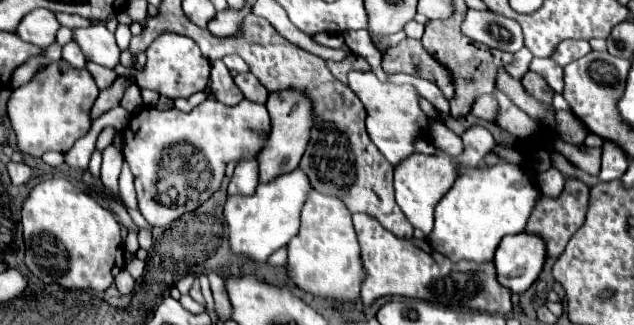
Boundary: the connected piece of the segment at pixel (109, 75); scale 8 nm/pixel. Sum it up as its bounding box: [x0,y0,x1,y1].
[86,62,118,90]

